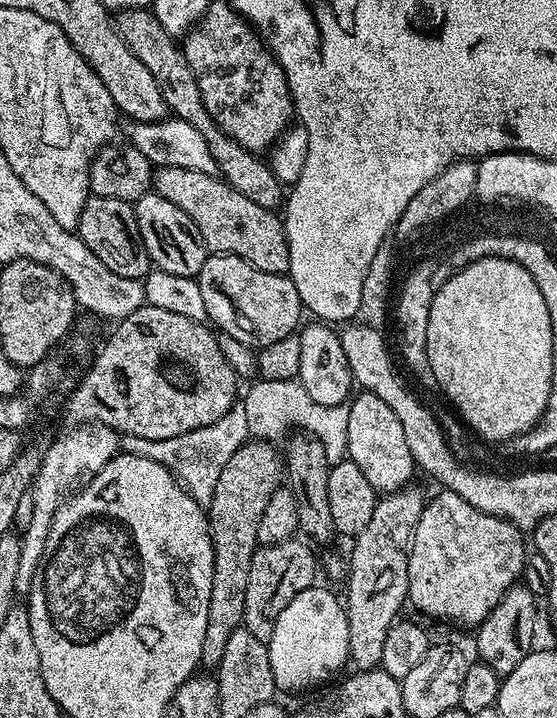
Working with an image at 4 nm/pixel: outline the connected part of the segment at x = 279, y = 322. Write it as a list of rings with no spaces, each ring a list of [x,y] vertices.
[[[209,254],[198,279],[208,320],[219,331],[230,334],[253,350],[291,336],[301,327],[302,305],[298,290],[294,290],[294,282],[286,274],[266,274],[237,256]]]

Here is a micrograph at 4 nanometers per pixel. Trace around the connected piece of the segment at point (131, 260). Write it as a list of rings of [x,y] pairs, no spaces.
[[[89,195],[82,206],[78,235],[90,250],[94,250],[102,266],[110,266],[110,270],[114,270],[114,274],[122,274],[122,278],[143,281],[154,267],[150,254],[146,254],[142,234],[138,234],[136,209],[127,200]]]

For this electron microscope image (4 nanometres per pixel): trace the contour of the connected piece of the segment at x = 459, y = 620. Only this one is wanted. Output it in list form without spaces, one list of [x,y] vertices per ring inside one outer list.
[[[447,490],[425,503],[418,526],[412,529],[412,547],[408,549],[408,600],[420,612],[437,616],[440,620],[453,620],[456,624],[478,626],[498,606],[500,599],[521,579],[524,569],[526,536],[509,520],[491,516],[458,498]]]

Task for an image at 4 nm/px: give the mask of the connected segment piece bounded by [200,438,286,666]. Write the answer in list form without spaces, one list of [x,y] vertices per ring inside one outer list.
[[[249,439],[247,444],[236,451],[234,458],[226,462],[222,474],[218,478],[218,486],[214,486],[214,498],[206,505],[208,517],[208,529],[212,535],[214,546],[214,586],[210,586],[210,610],[206,618],[206,638],[202,638],[201,661],[205,665],[219,665],[223,652],[226,650],[226,642],[235,628],[244,623],[244,607],[246,606],[246,582],[250,578],[250,562],[254,558],[258,547],[258,522],[262,522],[262,510],[266,510],[266,502],[270,502],[270,494],[281,487],[282,477],[286,468],[282,463],[282,456],[275,452],[271,443]]]

